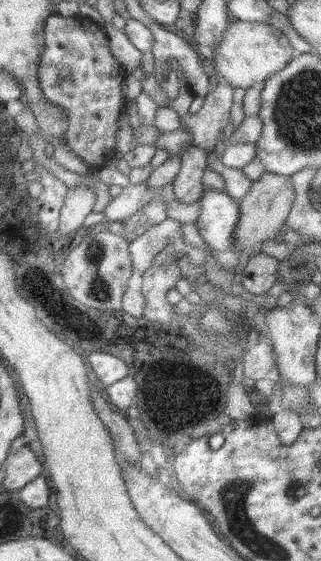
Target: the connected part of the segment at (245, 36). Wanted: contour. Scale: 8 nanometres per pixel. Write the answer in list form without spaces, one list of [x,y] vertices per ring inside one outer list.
[[[231,19],[214,52],[214,71],[221,82],[228,83],[234,89],[248,89],[280,71],[297,53],[288,37],[269,23]]]

